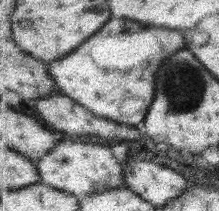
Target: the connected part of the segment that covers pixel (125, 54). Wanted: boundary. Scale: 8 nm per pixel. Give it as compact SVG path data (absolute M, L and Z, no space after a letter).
M127 19L109 21L89 43L83 43L75 53L48 65L59 91L71 99L77 99L83 107L89 107L95 115L113 119L125 125L137 125L145 121L145 115L155 99L157 71L167 57L185 47L185 39L179 31L163 27L143 27Z

